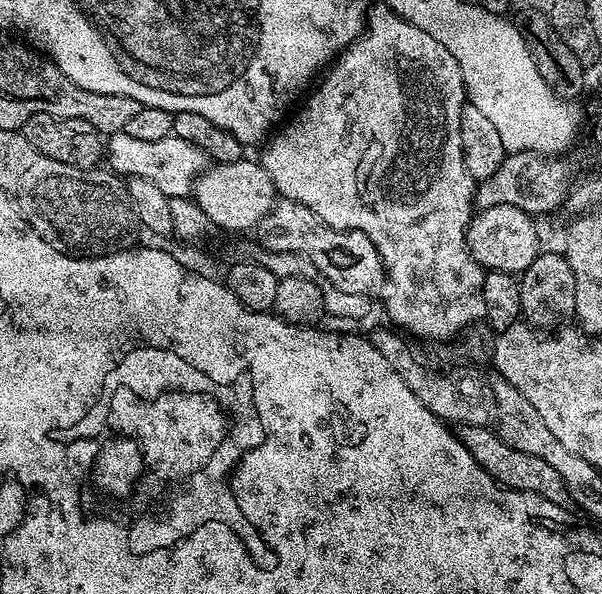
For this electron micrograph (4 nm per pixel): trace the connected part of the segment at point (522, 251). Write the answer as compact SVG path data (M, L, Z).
M495 205L489 209L480 209L468 224L466 243L468 254L485 271L502 271L519 275L534 263L542 251L540 237L536 234L536 225L531 216L513 205Z

